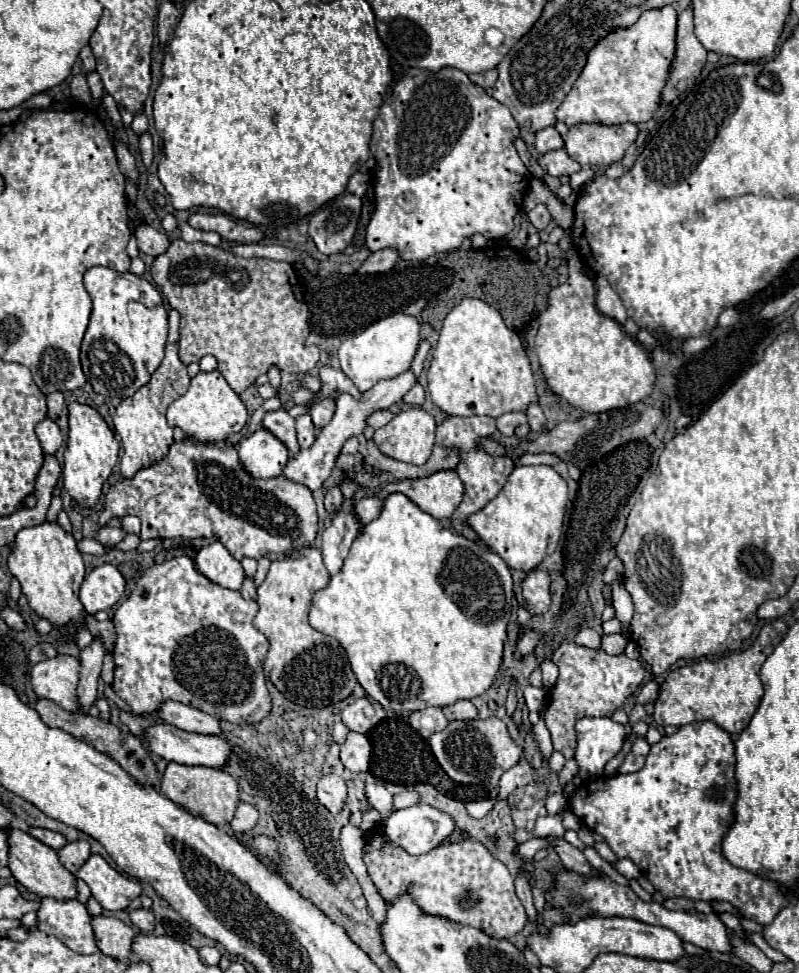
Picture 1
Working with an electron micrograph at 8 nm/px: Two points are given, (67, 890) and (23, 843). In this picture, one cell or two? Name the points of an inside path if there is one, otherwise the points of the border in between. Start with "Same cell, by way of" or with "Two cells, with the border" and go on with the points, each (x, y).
Same cell, by way of (65, 890), (33, 858)

